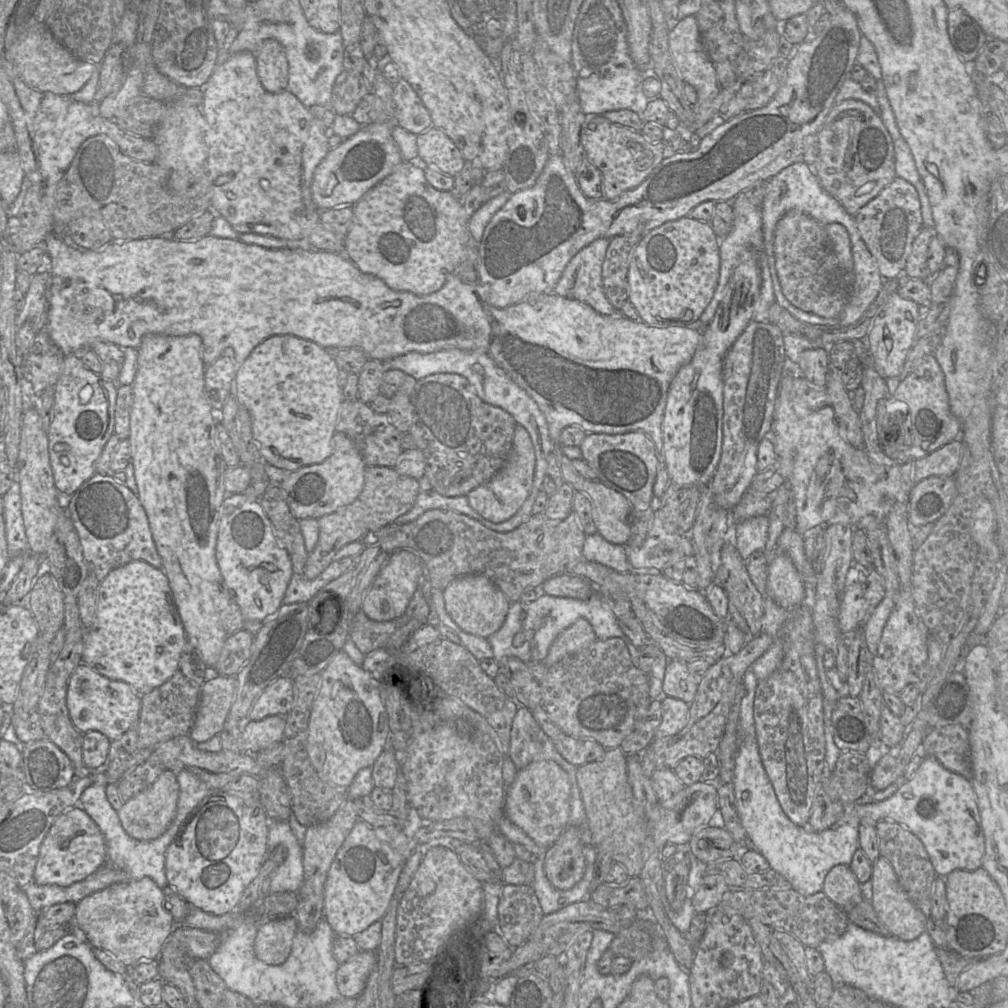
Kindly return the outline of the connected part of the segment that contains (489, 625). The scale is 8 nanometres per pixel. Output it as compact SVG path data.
M468 574L455 578L443 591L444 607L449 617L464 632L488 638L503 625L509 610L509 600L494 582L483 574Z

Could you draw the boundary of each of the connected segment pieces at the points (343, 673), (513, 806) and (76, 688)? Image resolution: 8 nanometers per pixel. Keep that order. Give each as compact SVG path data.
M340 650L332 658L329 664L321 672L321 682L320 682L319 690L314 699L310 714L310 719L309 719L308 735L307 735L307 752L319 776L336 787L347 789L352 783L356 774L365 767L371 767L375 762L375 760L377 759L377 757L379 756L379 754L383 751L383 749L388 747L389 727L388 727L387 713L380 695L381 683L382 682L374 679L371 673L364 670L361 667L361 665L355 664L350 659L350 657L342 650Z
M533 761L518 770L508 788L503 814L538 846L548 849L569 826L571 784L567 773L554 761Z
M81 662L68 681L66 704L69 716L78 731L83 734L99 731L113 741L136 724L142 701L141 696L128 683L111 680Z

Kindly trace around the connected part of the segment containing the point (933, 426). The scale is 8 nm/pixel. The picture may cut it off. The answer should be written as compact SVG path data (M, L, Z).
M934 354L924 356L916 369L900 382L892 396L909 408L911 444L904 455L910 456L911 460L924 458L963 435L963 422L951 412L945 375Z

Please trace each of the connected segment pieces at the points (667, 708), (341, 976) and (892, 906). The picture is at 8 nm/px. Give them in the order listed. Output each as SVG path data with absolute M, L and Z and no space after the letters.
M662 696L662 721L654 738L665 738L679 733L688 722L689 705L681 699Z
M359 951L353 958L341 964L336 982L345 998L357 998L365 989L366 982L377 963L377 951Z
M880 857L872 864L873 895L871 904L880 921L887 927L890 935L911 941L926 931L928 918L914 905L906 892L901 887L891 863Z

